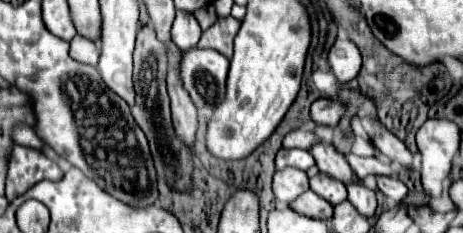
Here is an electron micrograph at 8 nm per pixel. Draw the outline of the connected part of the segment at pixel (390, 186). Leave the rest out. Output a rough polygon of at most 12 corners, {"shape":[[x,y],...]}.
{"shape":[[376,177],[378,189],[392,205],[398,205],[408,187],[396,177]]}

